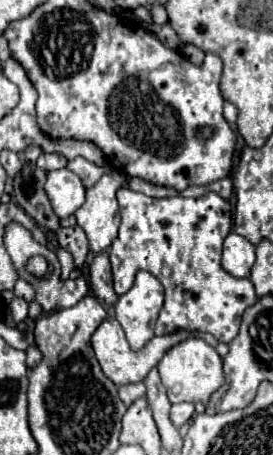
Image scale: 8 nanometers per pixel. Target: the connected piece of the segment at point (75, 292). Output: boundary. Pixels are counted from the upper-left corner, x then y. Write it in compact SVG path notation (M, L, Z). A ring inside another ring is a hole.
M36 244L32 248L32 254L42 254L54 266L52 274L48 274L44 280L38 280L38 278L30 276L28 272L18 270L20 278L34 286L36 302L42 306L44 312L54 312L54 310L70 308L78 300L82 300L86 296L86 292L90 290L88 282L86 282L86 276L80 276L76 280L72 280L72 278L64 280L60 276L60 262L58 262L56 254L52 250L48 250L46 246L42 246L42 244Z

